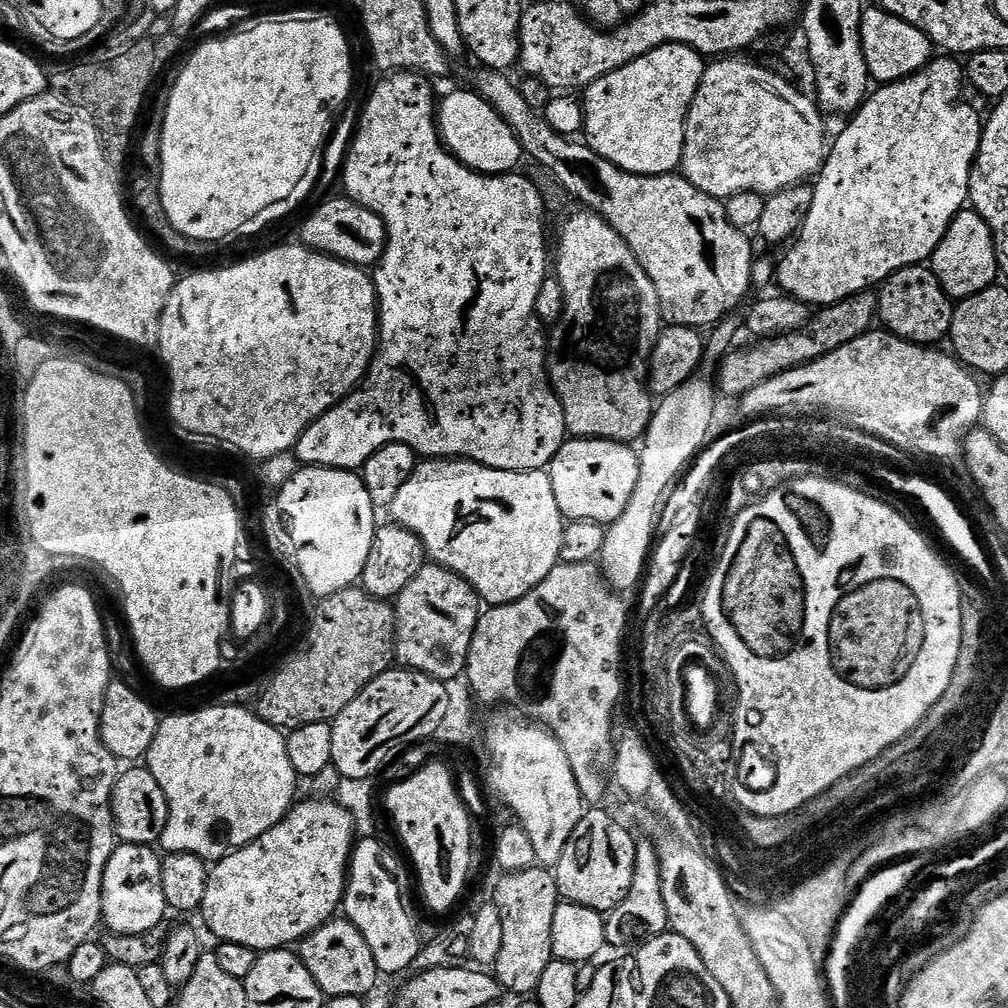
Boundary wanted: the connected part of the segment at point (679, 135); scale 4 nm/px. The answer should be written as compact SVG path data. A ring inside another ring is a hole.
M664 44L583 89L583 139L589 148L633 176L667 176L680 168L686 118L704 77L705 57L681 44Z

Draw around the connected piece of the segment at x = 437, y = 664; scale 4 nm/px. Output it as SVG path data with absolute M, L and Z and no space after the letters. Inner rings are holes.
M425 563L418 574L402 590L402 594L394 601L396 609L396 654L397 665L403 666L413 672L421 672L432 676L435 680L452 682L455 676L463 677L468 667L470 642L474 638L476 623L482 611L482 601L468 584L458 574L446 570L441 564Z

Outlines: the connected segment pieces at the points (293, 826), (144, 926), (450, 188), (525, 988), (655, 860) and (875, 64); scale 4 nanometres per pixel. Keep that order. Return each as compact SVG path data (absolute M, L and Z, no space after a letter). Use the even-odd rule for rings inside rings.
M332 798L301 799L266 834L211 865L202 917L220 942L255 948L257 953L299 945L341 911L348 885L348 864L357 839L352 815Z
M120 844L113 850L110 862L106 862L106 870L102 878L102 920L108 932L142 934L165 923L164 912L169 911L169 906L166 902L166 894L162 894L161 857L155 856L152 852L155 851L151 847L142 844Z
M397 72L384 78L384 81L373 90L368 96L368 101L364 104L364 113L360 116L360 129L356 132L356 137L352 140L352 149L348 152L348 161L344 164L344 188L347 199L352 200L356 204L361 204L366 210L370 210L374 214L378 214L378 218L382 218L382 222L386 226L386 234L388 241L384 247L384 253L380 259L380 263L375 265L374 279L376 282L376 303L378 305L378 347L375 356L372 357L372 364L368 368L368 375L364 377L362 386L357 387L356 391L341 400L339 404L335 404L330 411L322 414L314 423L309 424L307 430L302 434L302 438L296 443L294 456L297 456L304 466L315 466L318 468L347 468L349 470L363 469L366 458L370 458L370 454L374 454L382 446L387 444L405 444L416 451L417 457L420 458L459 458L462 460L473 460L487 468L494 470L506 470L507 472L538 472L547 469L554 457L558 454L558 450L564 445L566 437L569 435L568 427L566 426L566 418L564 411L560 405L560 399L556 397L556 393L552 391L552 383L548 380L548 354L546 351L546 332L542 327L540 320L536 315L536 303L538 302L538 292L542 290L545 280L550 276L550 252L544 249L544 200L540 197L540 192L527 180L524 176L516 176L520 174L485 174L476 172L473 168L467 168L456 156L452 155L444 146L444 141L440 138L440 130L438 127L437 112L438 112L438 96L432 93L433 81L427 76L420 75L419 72Z
M533 866L521 872L509 872L499 877L494 902L502 918L502 950L494 962L494 975L505 993L531 997L542 973L554 959L551 948L551 927L555 911L562 903L555 875L543 866Z
M637 843L636 869L630 894L615 910L607 913L605 919L605 938L609 945L616 948L639 946L646 940L669 931L670 925L666 914L666 902L662 898L662 878L660 877L660 853L657 845Z
M875 6L863 9L860 36L862 54L865 56L871 79L881 85L892 84L896 80L913 76L915 72L921 72L934 56L932 39L925 32Z

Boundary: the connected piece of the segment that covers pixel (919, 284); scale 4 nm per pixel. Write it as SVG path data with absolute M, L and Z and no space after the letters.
M913 266L903 268L889 276L878 288L878 320L887 331L901 340L908 340L911 344L936 346L940 339L947 337L952 331L952 319L956 313L954 301L946 295L944 287L938 282L935 272L928 266Z

